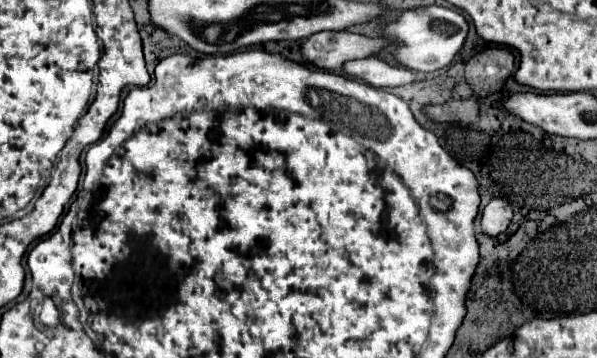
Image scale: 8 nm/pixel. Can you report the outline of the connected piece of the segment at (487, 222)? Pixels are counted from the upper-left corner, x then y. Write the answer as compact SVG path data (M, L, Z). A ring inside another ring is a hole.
M494 195L492 201L484 207L484 215L482 215L482 229L488 235L500 235L508 229L510 221L512 221L512 205L504 195Z

